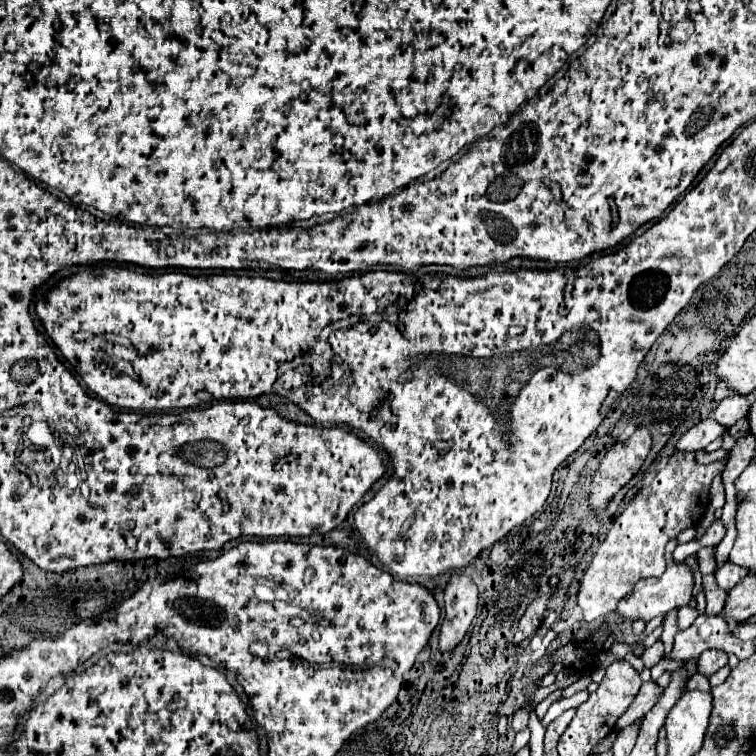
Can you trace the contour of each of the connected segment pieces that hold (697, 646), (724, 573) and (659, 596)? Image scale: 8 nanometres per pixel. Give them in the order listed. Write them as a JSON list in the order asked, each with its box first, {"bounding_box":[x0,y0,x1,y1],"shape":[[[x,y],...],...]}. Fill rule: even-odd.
[{"bounding_box":[669,615,755,661],"shape":[[[699,615],[691,627],[677,631],[669,659],[685,661],[699,657],[707,649],[723,649],[725,653],[735,653],[739,659],[747,659],[755,653],[755,643],[735,639],[723,617]]]},{"bounding_box":[715,563,749,591],"shape":[[[725,563],[723,567],[719,567],[715,571],[715,579],[717,579],[717,585],[725,591],[729,591],[731,587],[735,587],[745,575],[749,573],[749,569],[743,569],[739,565],[733,565],[733,563]]]},{"bounding_box":[617,555,693,621],"shape":[[[665,555],[667,559],[667,569],[661,577],[649,577],[649,579],[641,579],[637,581],[633,593],[629,593],[629,597],[623,597],[617,605],[617,613],[629,621],[651,621],[657,615],[665,615],[667,611],[671,611],[673,607],[683,607],[689,603],[691,599],[691,589],[693,589],[693,575],[691,569],[685,563],[675,563],[671,555]]]}]

